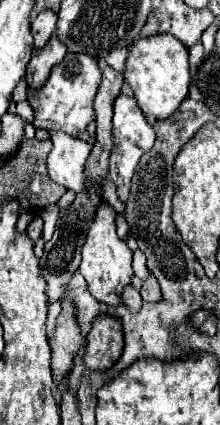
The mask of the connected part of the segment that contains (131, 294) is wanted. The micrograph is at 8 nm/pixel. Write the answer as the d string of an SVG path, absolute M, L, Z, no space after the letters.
M128 284L126 288L124 288L124 292L122 292L122 298L124 298L124 304L128 304L130 306L130 311L132 313L137 313L142 307L142 297L140 292L132 286L132 284Z

